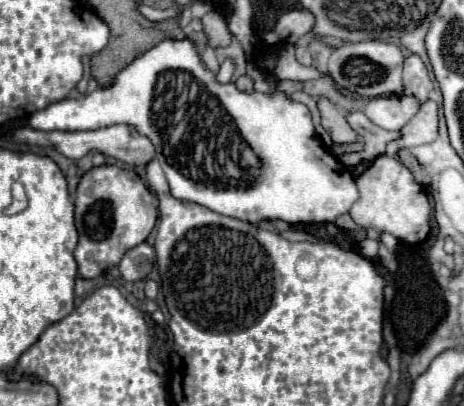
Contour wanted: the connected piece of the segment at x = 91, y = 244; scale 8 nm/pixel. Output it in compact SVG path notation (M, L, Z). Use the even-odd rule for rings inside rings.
M99 166L83 174L75 196L75 224L79 244L75 248L77 276L97 278L109 266L121 262L123 254L143 244L157 222L157 202L145 182L133 170L119 166Z

